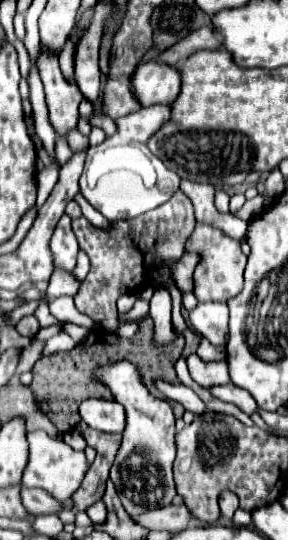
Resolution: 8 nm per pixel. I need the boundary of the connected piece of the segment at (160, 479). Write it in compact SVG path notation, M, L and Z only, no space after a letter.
M112 362L94 370L94 378L108 386L114 394L114 400L120 402L126 410L126 428L122 430L122 444L114 458L110 478L122 498L122 504L128 514L142 514L152 508L168 506L174 496L172 480L172 462L176 456L176 428L174 414L166 400L156 398L142 382L140 370L128 362Z

